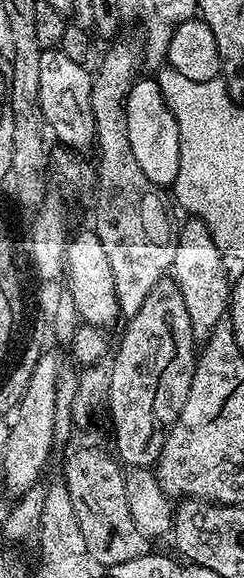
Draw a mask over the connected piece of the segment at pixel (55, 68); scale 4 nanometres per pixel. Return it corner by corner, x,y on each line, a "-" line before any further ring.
60,50
42,51
39,58
39,106
48,131
57,135
58,145
80,154
94,147
95,118
91,114
93,72
85,64
67,58

